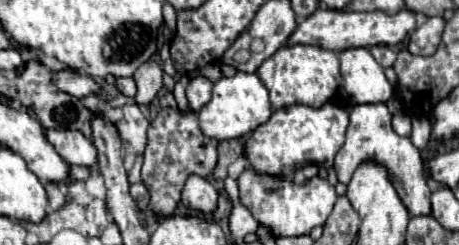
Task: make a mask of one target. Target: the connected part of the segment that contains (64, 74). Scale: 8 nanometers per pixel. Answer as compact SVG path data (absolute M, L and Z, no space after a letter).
M73 70L55 72L53 82L61 92L67 92L67 94L71 94L75 98L83 98L87 94L97 94L99 92L99 86L91 76L83 76L83 74L73 72Z

